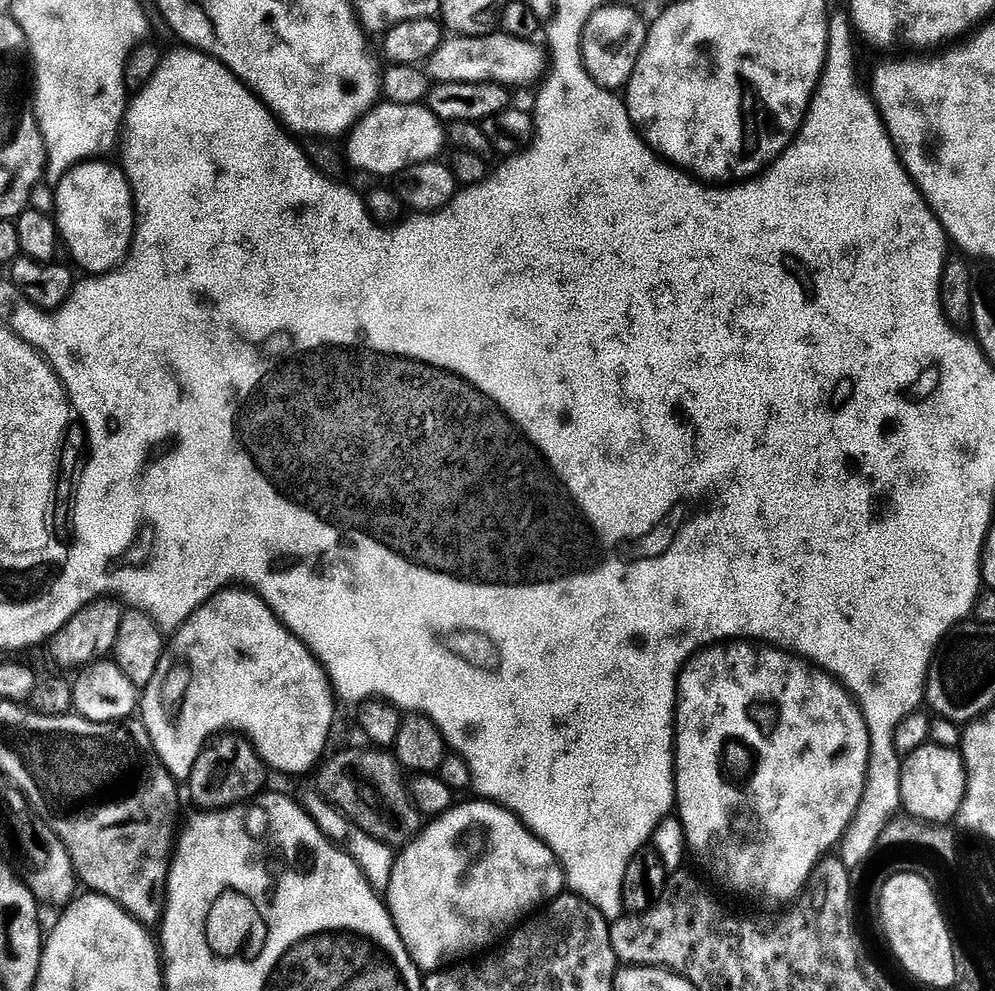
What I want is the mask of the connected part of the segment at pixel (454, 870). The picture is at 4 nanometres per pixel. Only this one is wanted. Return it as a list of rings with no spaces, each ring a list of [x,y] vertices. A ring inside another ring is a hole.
[[[476,798],[473,799],[473,801],[473,804],[457,803],[452,811],[443,812],[441,816],[435,817],[435,819],[429,823],[432,825],[430,825],[413,844],[411,841],[411,843],[395,857],[392,866],[392,877],[390,878],[390,886],[386,893],[388,911],[392,913],[392,921],[398,930],[398,934],[402,938],[402,942],[406,946],[406,950],[410,954],[410,958],[416,963],[421,973],[424,974],[439,972],[442,968],[447,968],[455,965],[457,962],[463,961],[465,957],[467,957],[464,956],[467,952],[480,954],[485,950],[491,949],[501,937],[511,933],[521,921],[531,917],[537,910],[543,909],[545,906],[551,904],[566,888],[564,871],[560,865],[560,859],[550,850],[550,846],[543,844],[515,814],[501,808],[499,804],[493,804],[483,798]]]

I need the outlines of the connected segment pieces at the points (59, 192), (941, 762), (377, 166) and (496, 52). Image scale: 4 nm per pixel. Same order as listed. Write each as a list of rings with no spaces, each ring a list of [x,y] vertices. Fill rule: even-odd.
[[[103,159],[86,160],[82,164],[71,168],[55,185],[56,212],[54,219],[62,243],[68,248],[71,259],[77,269],[85,268],[85,273],[102,276],[106,272],[113,272],[123,264],[132,249],[132,239],[136,233],[136,205],[132,198],[132,187],[128,185],[128,178],[123,171],[112,164],[104,164]]]
[[[929,742],[903,757],[900,766],[900,802],[911,819],[932,825],[951,825],[960,815],[967,789],[968,771],[964,768],[964,757],[957,749],[943,748]]]
[[[380,102],[352,125],[346,139],[348,139],[347,163],[349,160],[356,168],[368,168],[372,164],[374,175],[392,176],[395,172],[402,171],[403,168],[404,171],[411,170],[416,164],[436,160],[439,152],[446,148],[446,128],[423,103]],[[364,144],[369,144],[369,153],[364,152]]]
[[[496,30],[486,36],[458,36],[449,35],[434,50],[434,54],[426,61],[426,75],[429,81],[436,84],[449,84],[450,82],[490,82],[491,84],[532,84],[537,83],[538,70],[542,64],[542,52],[539,43],[523,40],[522,38],[510,38],[504,32]]]

